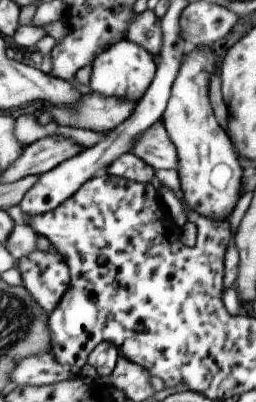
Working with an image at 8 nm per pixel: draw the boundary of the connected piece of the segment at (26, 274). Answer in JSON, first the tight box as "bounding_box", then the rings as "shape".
{"bounding_box":[16,246,69,312],"shape":[[[50,246],[48,251],[32,250],[16,264],[22,285],[45,312],[58,305],[68,287],[69,275],[64,259]]]}

